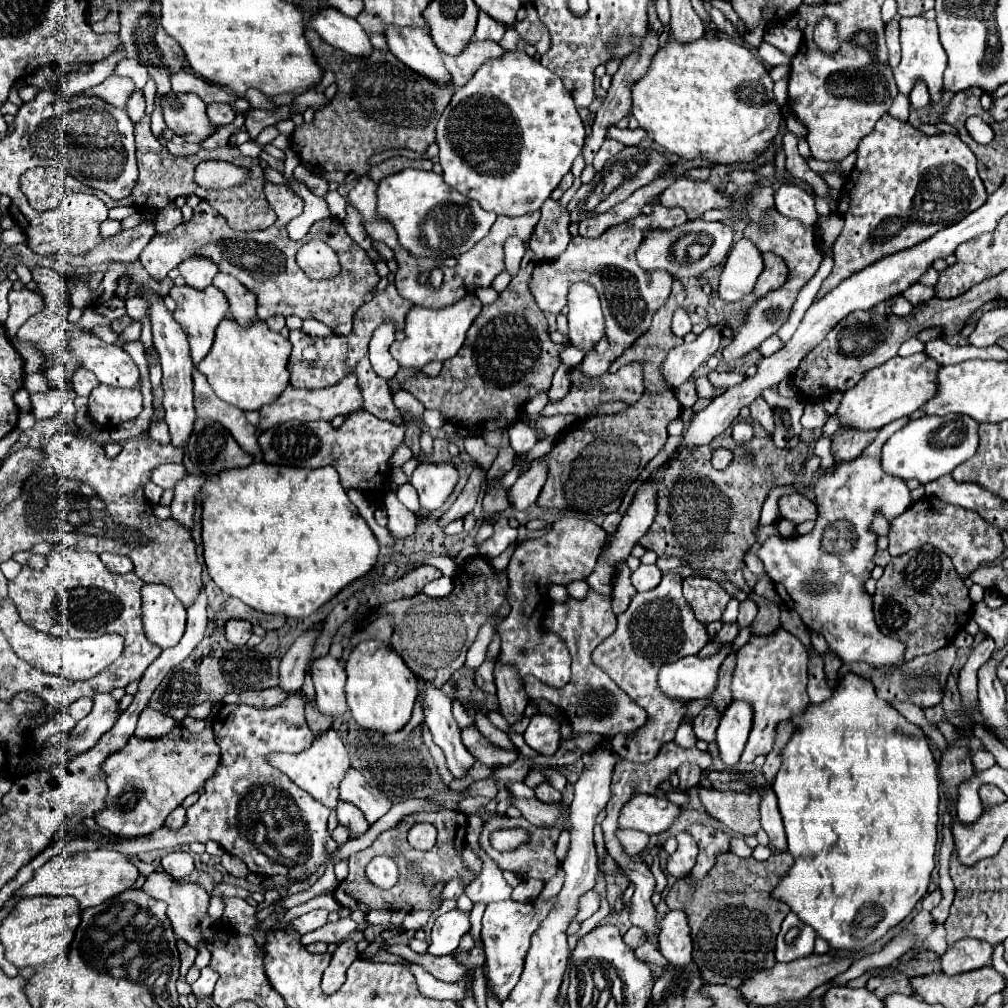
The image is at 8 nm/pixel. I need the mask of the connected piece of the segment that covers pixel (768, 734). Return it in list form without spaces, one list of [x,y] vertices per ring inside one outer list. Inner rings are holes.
[[[778,629],[770,635],[752,635],[750,641],[736,651],[736,667],[732,675],[732,697],[744,699],[754,709],[754,725],[750,739],[740,757],[740,769],[752,765],[758,755],[768,755],[776,741],[776,727],[782,721],[790,721],[802,715],[810,703],[808,693],[808,649],[798,637],[786,629]]]

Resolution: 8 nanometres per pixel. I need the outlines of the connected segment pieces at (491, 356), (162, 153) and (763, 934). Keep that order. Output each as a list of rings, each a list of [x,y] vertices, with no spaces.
[[[526,253],[522,257],[522,267],[520,273],[510,281],[510,285],[500,293],[500,297],[484,305],[478,319],[474,319],[470,331],[466,333],[466,343],[460,347],[460,351],[452,357],[446,359],[442,365],[442,371],[436,377],[428,377],[424,373],[414,375],[414,371],[398,369],[396,379],[402,383],[402,389],[410,391],[426,409],[438,409],[444,413],[444,417],[456,425],[458,429],[466,433],[476,433],[476,431],[502,431],[508,429],[518,421],[518,411],[524,403],[528,403],[536,393],[548,391],[552,383],[552,375],[558,369],[558,353],[560,345],[552,343],[548,337],[548,323],[544,313],[538,309],[534,297],[528,291],[528,281],[532,277],[534,261],[526,259]]]
[[[144,115],[144,119],[136,127],[136,157],[138,157],[140,179],[138,179],[134,191],[126,199],[118,201],[118,203],[101,191],[94,194],[106,203],[108,209],[117,206],[129,206],[136,207],[140,213],[160,211],[164,205],[168,205],[170,201],[174,201],[178,195],[188,195],[188,193],[196,193],[198,195],[198,185],[194,181],[194,169],[196,169],[196,165],[202,163],[202,161],[206,161],[206,159],[224,159],[224,161],[230,161],[234,157],[234,153],[236,153],[232,149],[234,147],[224,147],[224,149],[216,149],[216,151],[198,151],[198,153],[194,153],[190,157],[174,157],[152,135],[152,131],[150,131],[150,117]]]
[[[788,851],[772,853],[766,861],[756,861],[754,857],[740,859],[734,853],[724,853],[716,859],[714,867],[708,875],[700,881],[676,881],[666,895],[666,903],[670,909],[682,909],[688,915],[688,923],[692,927],[692,941],[694,941],[694,963],[700,967],[702,977],[706,983],[712,985],[728,985],[738,987],[748,977],[762,969],[770,969],[774,961],[774,941],[780,931],[782,919],[790,913],[788,905],[770,897],[770,891],[778,885],[778,881],[786,875],[792,865],[792,855]]]

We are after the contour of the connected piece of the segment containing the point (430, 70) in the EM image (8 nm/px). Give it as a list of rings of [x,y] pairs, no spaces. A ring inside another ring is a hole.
[[[388,27],[384,33],[390,51],[414,73],[430,79],[438,87],[452,85],[450,73],[444,67],[442,53],[430,39],[428,31],[418,27]]]

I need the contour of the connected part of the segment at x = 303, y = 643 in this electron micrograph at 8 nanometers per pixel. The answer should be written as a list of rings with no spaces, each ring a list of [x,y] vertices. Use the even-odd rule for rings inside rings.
[[[306,631],[300,635],[294,645],[288,649],[288,653],[280,661],[280,683],[278,687],[286,693],[296,693],[302,689],[304,683],[304,673],[306,673],[306,663],[310,659],[312,647],[320,631]]]

